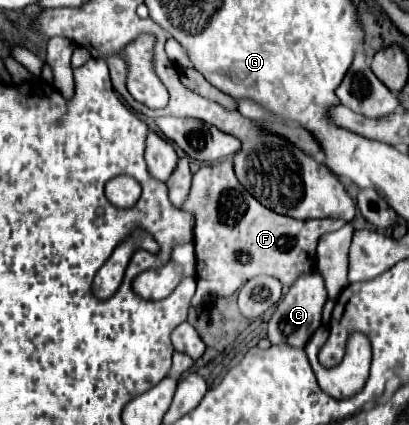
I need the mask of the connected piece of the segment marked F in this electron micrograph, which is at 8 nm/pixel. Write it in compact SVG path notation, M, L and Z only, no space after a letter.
M203 165L193 173L193 183L183 203L185 211L195 213L197 235L197 291L191 305L197 307L205 299L229 297L253 275L275 275L283 285L291 287L303 273L315 267L315 247L321 235L341 229L341 219L307 219L297 221L263 207L237 181L233 169L215 169Z

